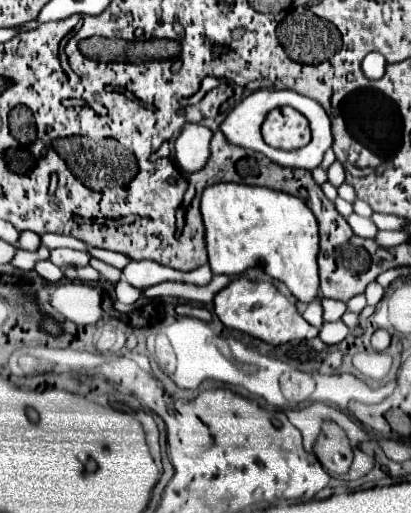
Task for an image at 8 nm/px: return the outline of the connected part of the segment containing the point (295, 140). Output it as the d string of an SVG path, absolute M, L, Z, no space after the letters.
M276 107L262 123L262 137L276 149L300 149L310 143L310 125L300 111L292 107Z

